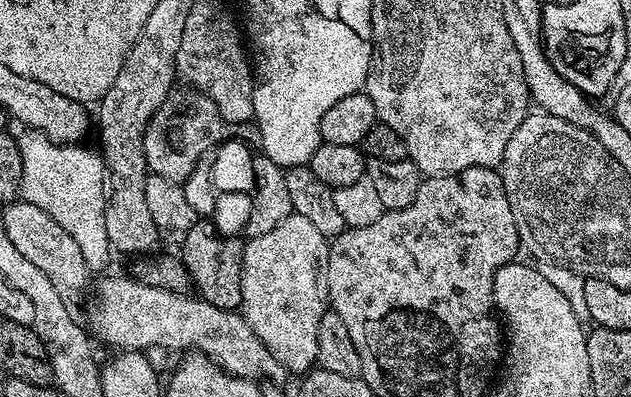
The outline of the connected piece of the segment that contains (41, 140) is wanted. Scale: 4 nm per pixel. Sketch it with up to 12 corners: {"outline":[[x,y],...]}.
{"outline":[[24,127],[22,201],[109,262],[104,157]]}

